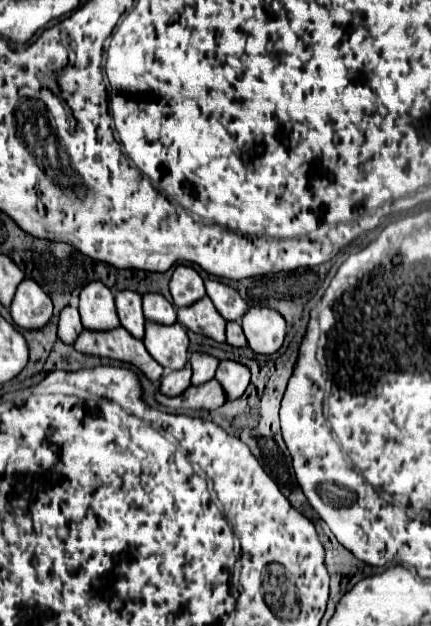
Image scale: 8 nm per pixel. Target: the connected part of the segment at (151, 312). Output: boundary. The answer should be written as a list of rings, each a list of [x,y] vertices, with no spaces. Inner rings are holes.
[[[163,294],[143,296],[143,312],[145,312],[145,318],[151,322],[159,322],[159,324],[177,322],[177,312],[175,312],[173,304],[169,304],[165,300]]]

